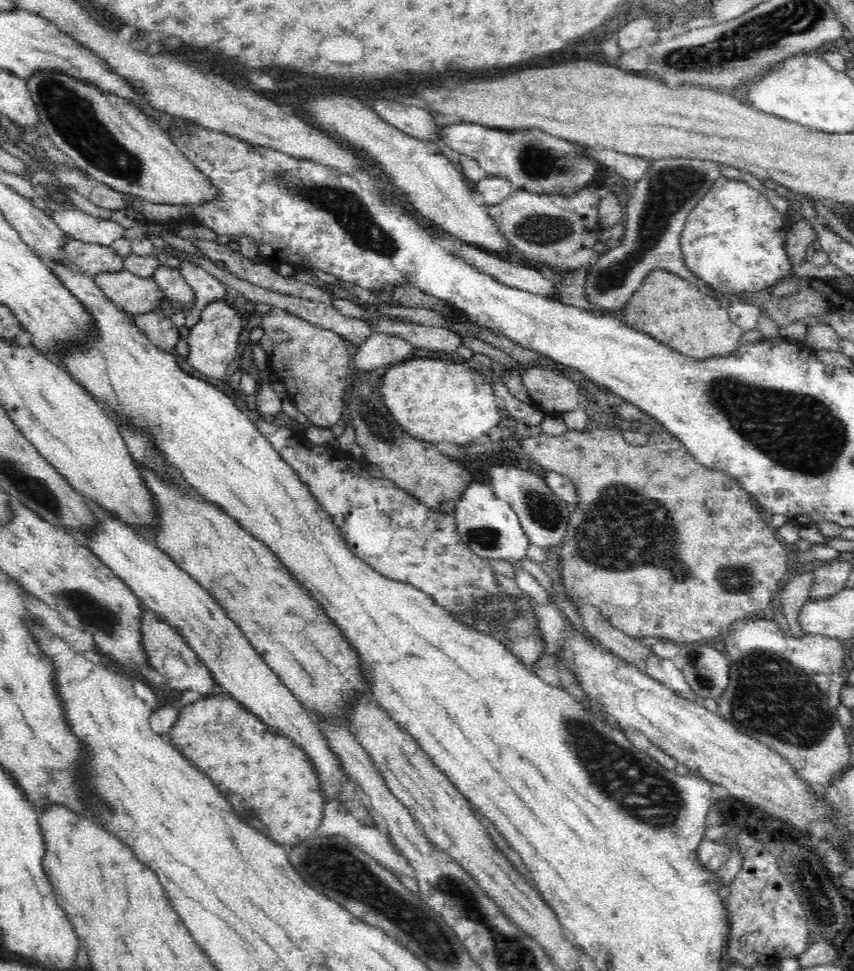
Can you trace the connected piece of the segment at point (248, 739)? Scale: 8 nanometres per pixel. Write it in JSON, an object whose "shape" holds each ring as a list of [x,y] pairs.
{"shape":[[[221,692],[188,703],[180,708],[167,739],[218,787],[240,820],[277,845],[294,846],[318,830],[326,802],[311,760],[291,738],[266,726],[255,714],[244,708],[240,701]]]}

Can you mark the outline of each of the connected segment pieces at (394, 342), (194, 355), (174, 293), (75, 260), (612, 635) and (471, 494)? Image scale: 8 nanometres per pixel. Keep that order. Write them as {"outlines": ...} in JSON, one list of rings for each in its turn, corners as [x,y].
{"outlines":[[[[372,333],[362,345],[357,347],[352,361],[353,367],[362,368],[364,371],[412,359],[416,352],[416,347],[410,342],[384,333]]],[[[223,298],[210,302],[202,310],[200,320],[189,330],[187,362],[207,378],[222,378],[237,356],[242,329],[242,317]]],[[[160,265],[151,278],[156,281],[168,299],[181,303],[195,301],[194,289],[184,280],[184,275],[180,273],[178,268]]],[[[64,234],[64,254],[70,265],[90,276],[100,272],[120,272],[124,270],[124,257],[109,246],[86,244]]],[[[578,605],[576,608],[583,625],[594,636],[594,640],[613,651],[622,660],[645,672],[646,660],[648,660],[650,652],[653,652],[651,647],[644,646],[638,637],[631,637],[614,628],[603,618],[598,608],[592,605]]],[[[470,482],[456,504],[454,515],[461,541],[482,559],[503,560],[517,566],[527,558],[531,543],[518,515],[507,502],[493,495],[490,485]]]]}

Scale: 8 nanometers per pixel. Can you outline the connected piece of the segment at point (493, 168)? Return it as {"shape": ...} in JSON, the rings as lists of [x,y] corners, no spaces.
{"shape":[[[378,100],[374,102],[372,108],[385,122],[413,138],[426,141],[432,147],[435,141],[441,141],[448,146],[450,152],[474,158],[490,176],[508,179],[514,189],[568,197],[573,194],[572,192],[578,192],[580,188],[596,186],[600,165],[588,161],[584,147],[580,144],[572,144],[548,132],[485,128],[482,124],[460,123],[440,126],[430,110],[418,106],[404,106],[392,100]]]}

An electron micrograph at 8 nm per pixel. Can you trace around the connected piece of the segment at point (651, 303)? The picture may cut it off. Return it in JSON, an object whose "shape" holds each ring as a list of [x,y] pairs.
{"shape":[[[664,269],[651,270],[643,280],[640,288],[633,292],[630,300],[624,305],[624,318],[626,325],[636,329],[638,332],[646,333],[652,339],[672,348],[684,356],[693,359],[709,359],[710,357],[725,357],[740,348],[743,343],[743,328],[732,322],[729,317],[729,309],[720,307],[720,297],[710,296],[694,283],[685,278]]]}

